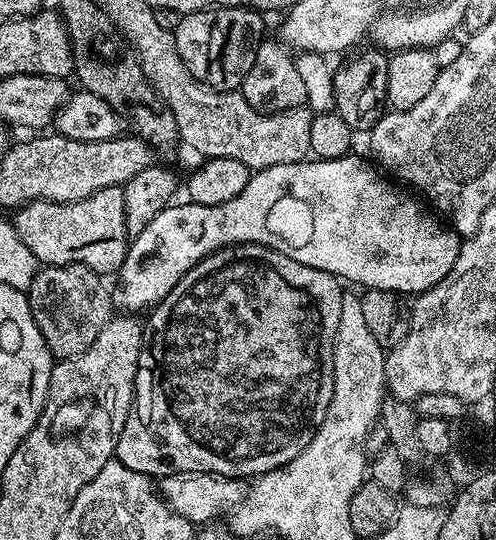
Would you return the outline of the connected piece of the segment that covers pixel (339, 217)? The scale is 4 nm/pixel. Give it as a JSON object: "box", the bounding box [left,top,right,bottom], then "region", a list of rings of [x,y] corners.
{"box":[116,156,463,315],"region":[[[354,156],[331,161],[307,159],[259,169],[251,176],[248,187],[244,187],[236,199],[228,199],[228,203],[167,205],[138,237],[129,242],[122,268],[116,274],[117,308],[130,315],[141,314],[141,309],[153,309],[197,261],[223,247],[242,245],[267,245],[269,249],[288,255],[288,259],[296,259],[296,263],[328,271],[343,282],[355,281],[363,290],[387,289],[399,295],[428,291],[452,271],[462,250],[463,238],[445,224],[438,225],[439,218],[417,196],[409,197],[405,188],[387,179],[373,164],[370,166]]]}

